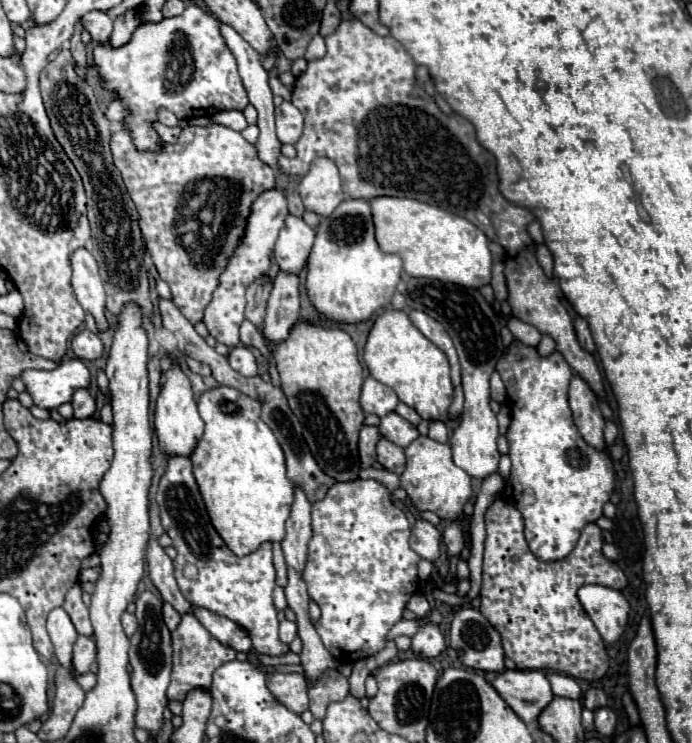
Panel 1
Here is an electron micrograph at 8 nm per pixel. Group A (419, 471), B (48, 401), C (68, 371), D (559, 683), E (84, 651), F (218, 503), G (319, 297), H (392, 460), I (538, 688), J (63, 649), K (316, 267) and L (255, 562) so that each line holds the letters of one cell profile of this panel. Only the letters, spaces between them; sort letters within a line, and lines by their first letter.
A
B C
D
E
F
G K
H
I
J
L

